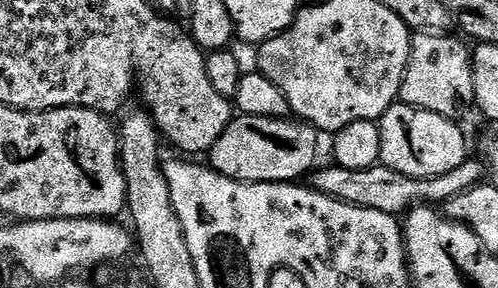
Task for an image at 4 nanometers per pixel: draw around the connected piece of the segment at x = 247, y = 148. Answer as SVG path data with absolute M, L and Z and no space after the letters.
M256 114L235 116L209 151L209 165L221 176L238 182L295 184L306 179L316 169L319 138L320 131L302 120L266 118Z

